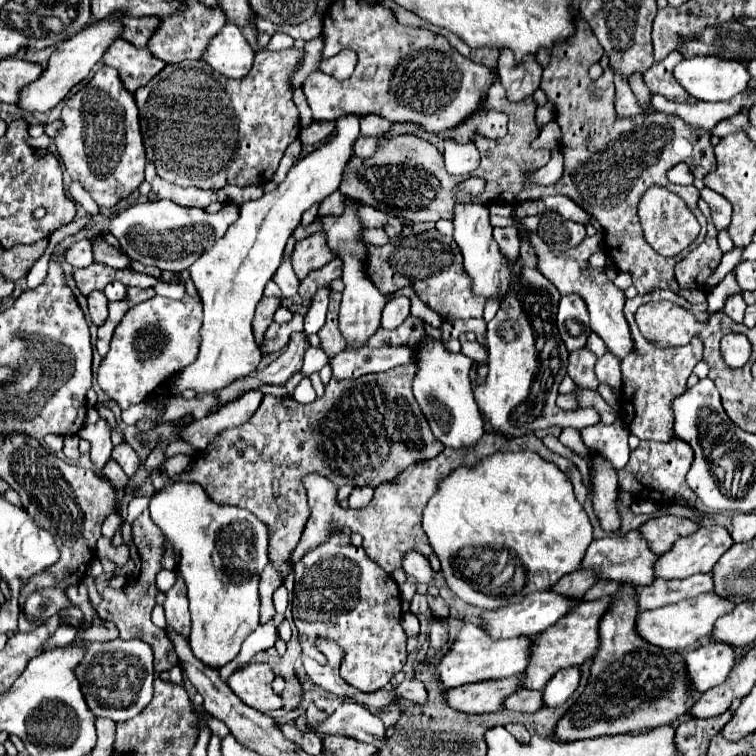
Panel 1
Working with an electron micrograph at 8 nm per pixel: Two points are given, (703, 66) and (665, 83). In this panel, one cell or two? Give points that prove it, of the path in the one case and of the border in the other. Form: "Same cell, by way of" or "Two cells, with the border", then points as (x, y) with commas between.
Two cells, with the border (684, 59), (674, 67), (673, 76), (674, 79), (676, 79), (676, 81), (692, 97), (695, 97), (697, 99), (697, 102)

